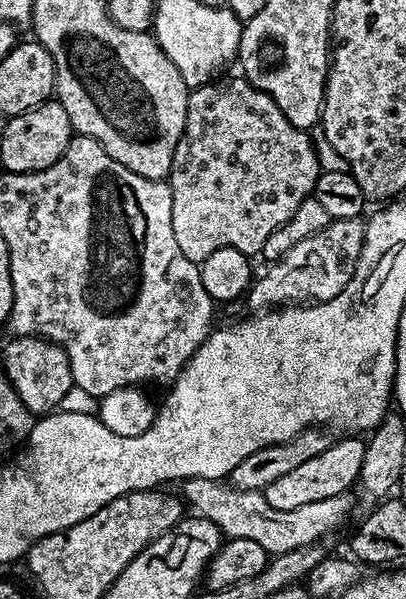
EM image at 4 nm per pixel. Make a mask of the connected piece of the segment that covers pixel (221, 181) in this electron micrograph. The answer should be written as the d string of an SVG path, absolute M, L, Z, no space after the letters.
M235 74L231 80L222 79L211 79L210 83L190 92L184 130L174 151L168 177L168 183L172 190L172 234L176 234L176 243L184 253L184 258L188 258L197 265L202 264L204 258L208 258L208 254L212 254L212 250L221 248L240 250L249 257L261 253L268 234L272 234L272 230L284 226L284 222L288 222L288 218L292 218L292 214L296 214L296 206L300 206L300 202L304 202L311 196L320 171L318 152L314 149L313 142L310 141L311 133L309 131L292 126L292 122L288 122L288 118L284 118L280 106L276 106L276 102L272 102L272 98L268 98L268 94L256 90L256 86L249 84L241 75Z

